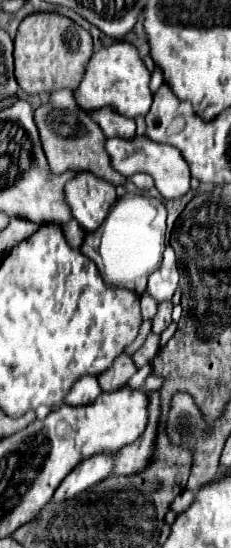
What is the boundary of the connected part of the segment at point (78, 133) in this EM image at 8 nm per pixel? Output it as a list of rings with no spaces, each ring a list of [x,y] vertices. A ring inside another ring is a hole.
[[[72,90],[52,92],[48,104],[44,102],[40,108],[36,108],[34,118],[40,128],[42,146],[44,146],[48,164],[54,174],[62,174],[66,170],[72,170],[72,172],[88,170],[88,172],[108,180],[114,186],[126,184],[126,176],[120,176],[120,172],[116,172],[112,168],[110,156],[108,156],[108,152],[104,152],[104,144],[106,144],[104,132],[100,132],[100,126],[76,104]]]

